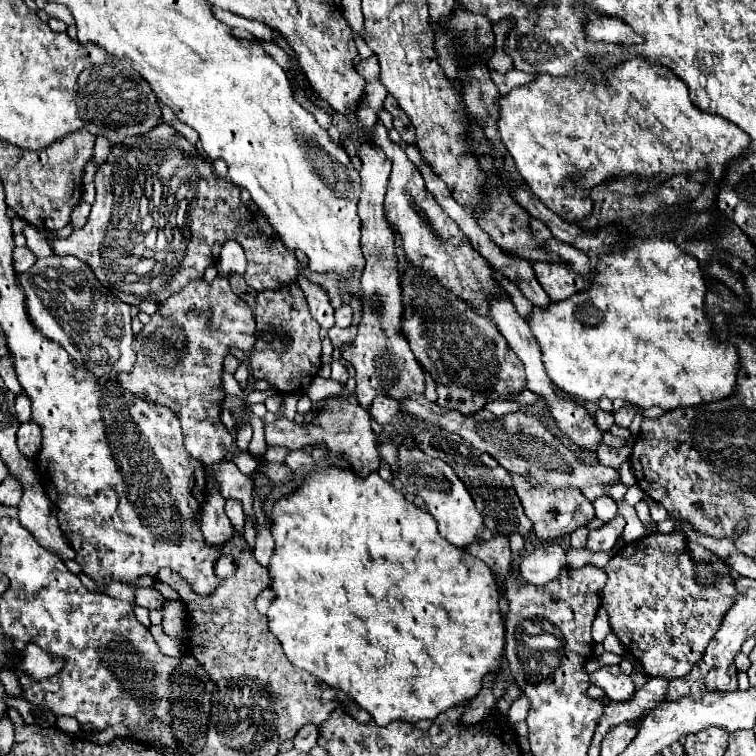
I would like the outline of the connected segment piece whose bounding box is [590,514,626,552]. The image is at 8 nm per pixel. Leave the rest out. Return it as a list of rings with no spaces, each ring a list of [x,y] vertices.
[[[616,514],[616,518],[606,522],[600,530],[590,532],[590,550],[592,552],[600,552],[600,550],[608,552],[616,544],[624,526],[626,526],[626,520],[620,514]]]

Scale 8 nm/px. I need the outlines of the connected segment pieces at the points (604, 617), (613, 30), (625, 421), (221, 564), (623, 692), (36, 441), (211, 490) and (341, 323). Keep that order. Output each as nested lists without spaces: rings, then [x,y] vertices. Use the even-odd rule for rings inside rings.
[[[600,608],[600,610],[596,612],[594,622],[592,622],[592,638],[594,638],[596,642],[602,642],[604,636],[606,636],[608,632],[610,632],[610,626],[608,626],[608,614]]]
[[[586,14],[588,26],[586,26],[586,38],[590,42],[612,42],[612,44],[638,44],[642,38],[632,32],[622,20],[616,18],[604,18],[600,14]]]
[[[630,404],[624,406],[624,408],[620,408],[618,412],[614,412],[614,424],[620,426],[620,428],[628,428],[632,420],[634,420],[634,410],[632,410]]]
[[[224,554],[218,562],[216,562],[216,574],[218,576],[232,576],[236,572],[236,560],[230,554]]]
[[[618,664],[602,666],[596,672],[592,672],[590,674],[590,684],[602,688],[604,694],[610,700],[618,700],[618,702],[628,700],[634,694],[632,678],[626,676],[626,674],[622,674],[622,670],[620,670]]]
[[[26,422],[18,428],[18,450],[24,456],[34,458],[40,450],[40,444],[42,444],[42,434],[36,422]]]
[[[208,476],[208,494],[206,494],[204,514],[202,514],[202,532],[208,544],[212,542],[224,544],[234,534],[232,522],[224,514],[224,498],[220,496],[212,476]]]
[[[344,304],[336,310],[336,326],[338,328],[348,328],[350,324],[352,324],[352,308],[348,304]]]

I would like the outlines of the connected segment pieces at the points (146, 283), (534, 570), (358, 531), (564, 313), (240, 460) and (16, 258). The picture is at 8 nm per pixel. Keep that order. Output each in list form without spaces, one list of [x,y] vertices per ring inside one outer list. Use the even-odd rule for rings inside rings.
[[[160,124],[144,136],[126,138],[122,144],[114,146],[106,164],[102,164],[94,176],[96,202],[92,204],[92,214],[84,228],[74,230],[70,238],[58,238],[50,234],[50,246],[56,256],[76,256],[88,262],[96,280],[108,286],[116,298],[136,306],[142,300],[162,304],[172,294],[180,292],[190,280],[202,278],[204,270],[218,262],[218,254],[226,240],[238,240],[248,258],[248,286],[256,292],[274,290],[298,276],[298,260],[292,250],[288,250],[270,224],[260,216],[252,214],[240,202],[240,188],[232,182],[222,182],[214,174],[214,166],[206,156],[200,156],[196,146],[192,146],[182,134],[172,126]],[[142,212],[150,218],[150,226],[142,218]]]
[[[542,544],[520,560],[520,576],[530,584],[548,584],[566,568],[566,552],[560,544]]]
[[[340,466],[316,470],[306,478],[298,492],[294,492],[286,500],[278,500],[270,516],[274,522],[272,536],[276,542],[274,556],[270,560],[270,586],[276,592],[276,600],[266,614],[270,622],[270,632],[280,640],[292,666],[310,672],[332,688],[344,690],[360,708],[372,714],[378,726],[386,726],[394,720],[404,720],[412,724],[418,720],[434,720],[440,712],[476,698],[476,694],[482,690],[486,674],[500,674],[504,656],[504,616],[498,608],[500,592],[490,568],[474,556],[464,556],[462,550],[444,540],[438,534],[436,520],[428,514],[428,510],[410,504],[404,494],[400,490],[394,490],[390,482],[382,480],[378,472],[370,474],[368,478],[358,478],[350,468],[344,470]]]
[[[660,238],[642,240],[642,242],[636,240],[626,250],[612,250],[612,252],[602,254],[598,258],[590,290],[574,294],[572,298],[562,300],[562,302],[552,302],[548,310],[534,308],[534,312],[530,316],[530,328],[532,328],[536,340],[538,340],[540,348],[542,348],[542,354],[544,354],[542,360],[544,360],[548,376],[566,394],[572,394],[572,396],[576,396],[578,400],[584,400],[584,402],[598,402],[604,396],[610,398],[610,400],[622,398],[622,400],[632,402],[634,406],[638,406],[642,410],[646,410],[650,406],[660,406],[662,410],[668,412],[668,410],[674,410],[678,406],[700,406],[704,402],[718,402],[718,400],[724,400],[724,398],[736,394],[736,390],[738,390],[738,382],[736,382],[738,372],[740,372],[738,348],[728,340],[720,340],[718,334],[712,332],[712,318],[710,318],[710,314],[708,314],[708,310],[704,306],[704,300],[706,300],[706,282],[704,282],[702,270],[696,264],[694,256],[682,252],[670,240],[660,240]]]
[[[244,452],[244,454],[234,454],[234,456],[232,456],[232,462],[238,466],[240,472],[244,472],[244,474],[248,474],[248,476],[252,476],[252,474],[258,470],[258,460],[252,458],[248,452]]]
[[[16,248],[12,252],[12,262],[14,262],[12,264],[14,270],[20,274],[20,272],[26,272],[36,262],[36,256],[30,250],[26,250],[26,248]]]

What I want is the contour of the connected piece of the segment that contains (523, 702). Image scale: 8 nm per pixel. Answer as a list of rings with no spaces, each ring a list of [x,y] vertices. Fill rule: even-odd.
[[[524,694],[510,706],[510,712],[508,712],[508,720],[510,722],[520,722],[528,716],[528,710],[530,710],[530,702],[528,698],[524,698]]]

